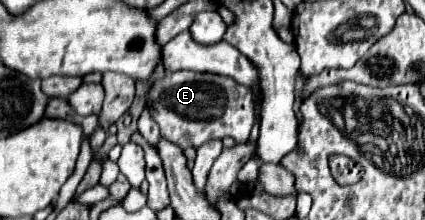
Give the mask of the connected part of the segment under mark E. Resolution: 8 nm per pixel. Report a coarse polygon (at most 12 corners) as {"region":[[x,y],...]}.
{"region":[[178,70],[148,92],[160,134],[184,148],[246,142],[260,94]]}

